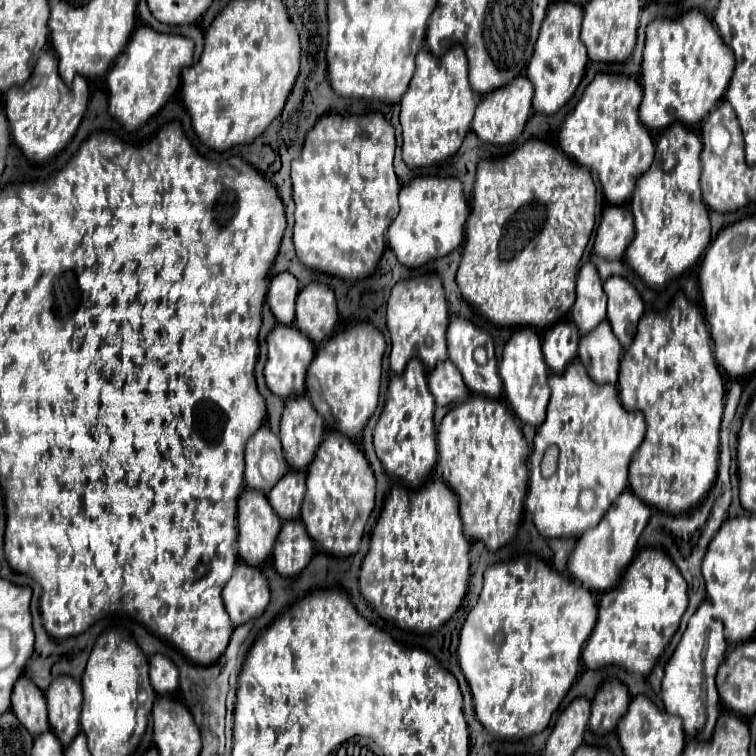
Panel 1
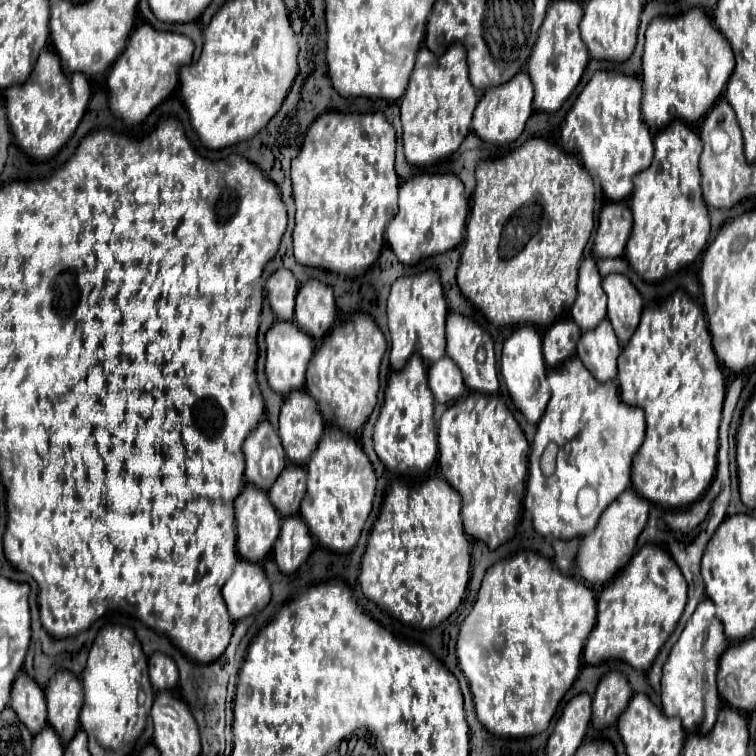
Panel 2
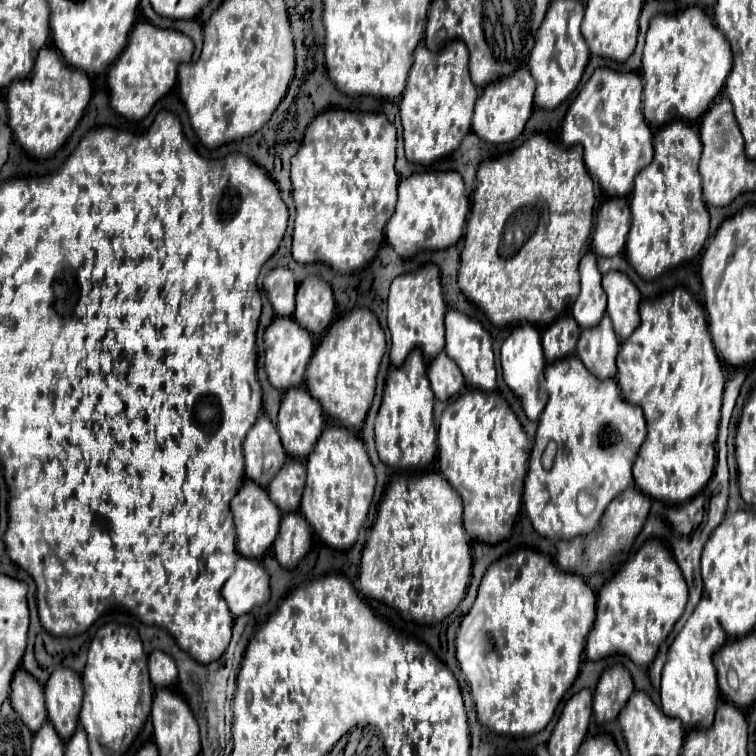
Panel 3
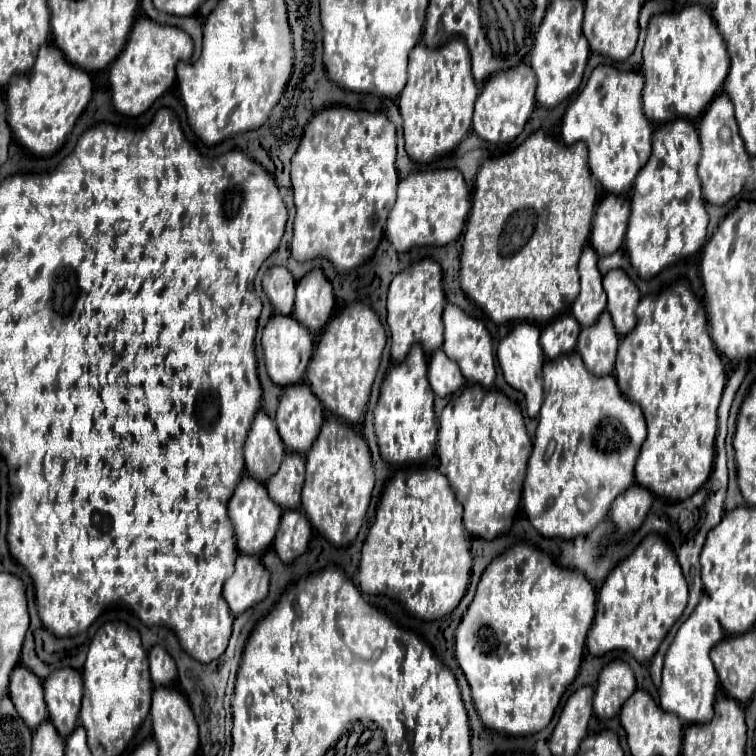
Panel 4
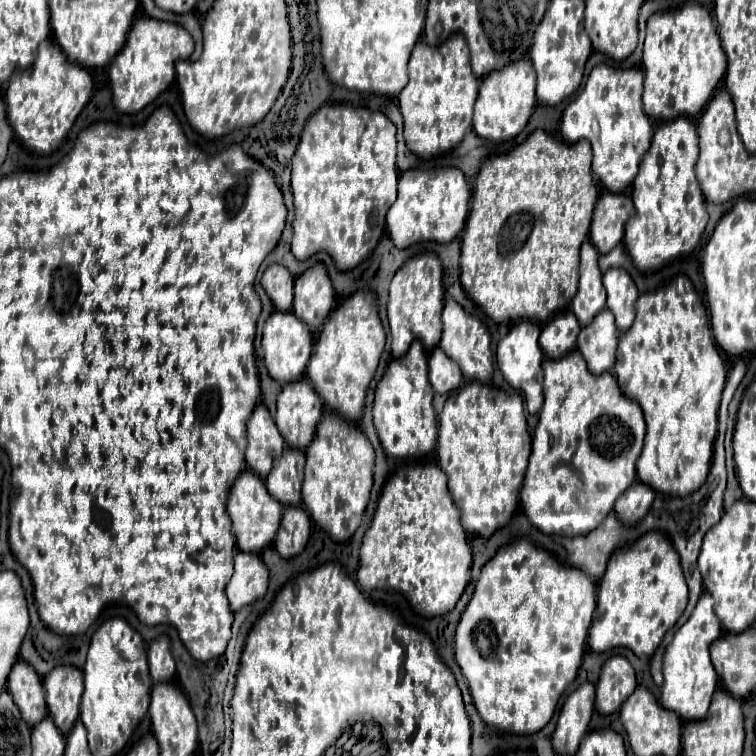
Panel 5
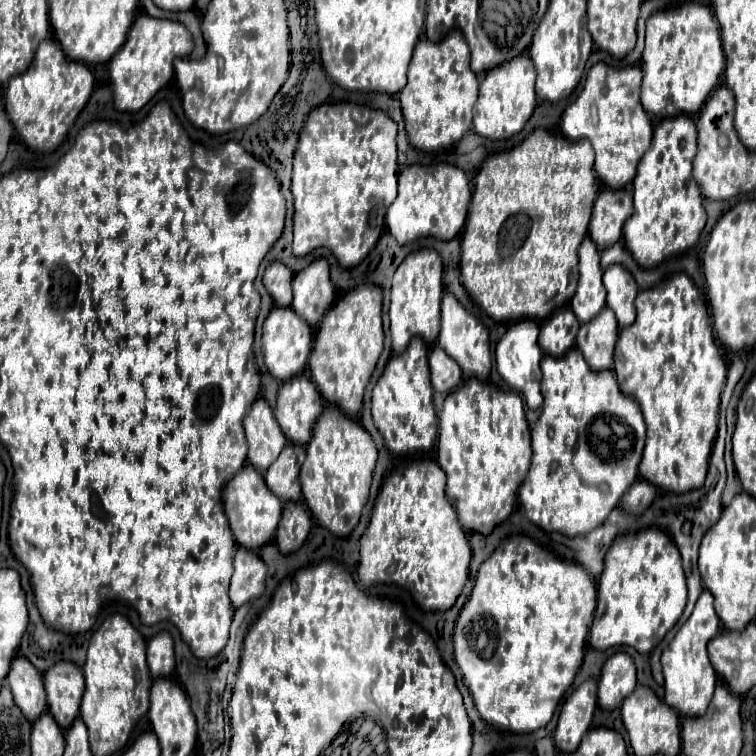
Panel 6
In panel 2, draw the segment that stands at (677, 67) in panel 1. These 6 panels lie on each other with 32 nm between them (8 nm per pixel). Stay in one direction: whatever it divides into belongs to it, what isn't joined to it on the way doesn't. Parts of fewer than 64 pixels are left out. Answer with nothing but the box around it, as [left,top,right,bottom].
[642,8,733,128]

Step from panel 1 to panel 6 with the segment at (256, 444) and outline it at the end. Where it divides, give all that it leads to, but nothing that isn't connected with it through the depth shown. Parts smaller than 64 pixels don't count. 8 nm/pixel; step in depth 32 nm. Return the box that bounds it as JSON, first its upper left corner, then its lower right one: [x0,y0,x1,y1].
[244,396,288,474]

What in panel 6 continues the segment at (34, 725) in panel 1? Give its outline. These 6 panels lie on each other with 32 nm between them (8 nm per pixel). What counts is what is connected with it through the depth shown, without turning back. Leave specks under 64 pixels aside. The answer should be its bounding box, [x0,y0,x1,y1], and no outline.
[6,654,46,720]

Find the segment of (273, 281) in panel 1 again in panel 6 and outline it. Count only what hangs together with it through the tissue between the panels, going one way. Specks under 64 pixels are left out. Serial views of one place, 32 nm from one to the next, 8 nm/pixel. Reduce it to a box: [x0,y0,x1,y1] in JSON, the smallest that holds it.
[264,262,294,306]

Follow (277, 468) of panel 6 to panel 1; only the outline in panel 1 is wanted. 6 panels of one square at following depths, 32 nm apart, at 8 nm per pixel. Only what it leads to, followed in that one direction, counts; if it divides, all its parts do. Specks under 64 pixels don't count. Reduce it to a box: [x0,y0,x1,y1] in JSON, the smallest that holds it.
[268,468,306,520]

